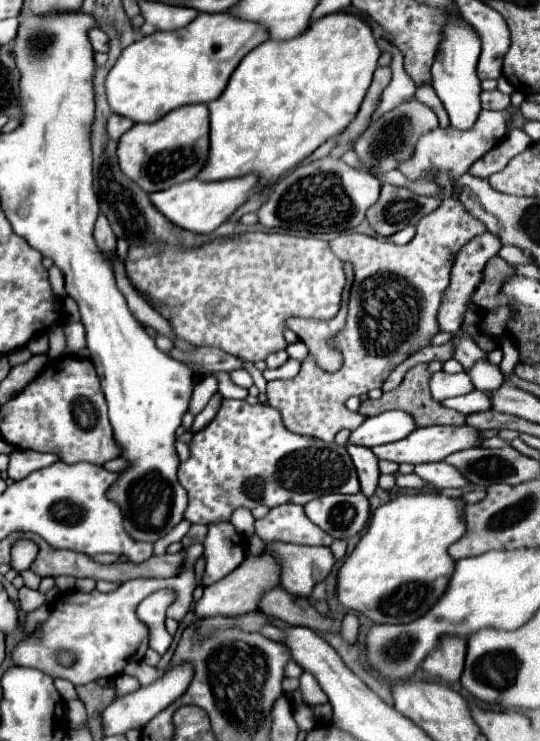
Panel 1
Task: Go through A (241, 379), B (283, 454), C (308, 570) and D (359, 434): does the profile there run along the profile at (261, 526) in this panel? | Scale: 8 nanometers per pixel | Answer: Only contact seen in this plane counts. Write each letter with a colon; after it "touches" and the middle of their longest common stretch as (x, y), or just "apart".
A: apart
B: touches (287, 503)
C: touches (298, 544)
D: apart

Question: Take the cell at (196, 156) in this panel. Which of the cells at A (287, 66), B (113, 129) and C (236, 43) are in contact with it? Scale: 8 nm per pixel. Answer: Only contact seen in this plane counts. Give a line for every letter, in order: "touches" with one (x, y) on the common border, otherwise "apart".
A: touches (209, 140)
B: touches (125, 132)
C: touches (169, 112)

